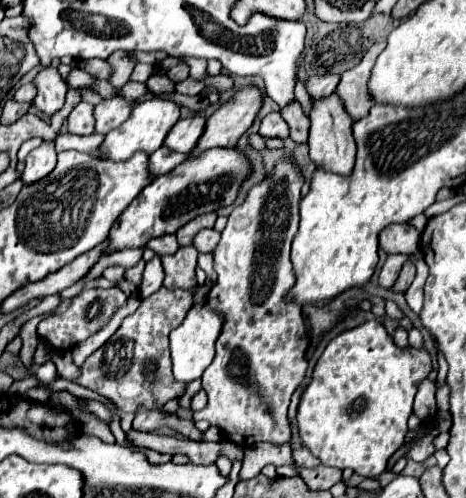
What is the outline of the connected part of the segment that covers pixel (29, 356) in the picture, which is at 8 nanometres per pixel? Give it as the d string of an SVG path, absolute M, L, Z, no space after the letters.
M45 313L40 317L34 317L27 321L21 328L19 336L22 339L22 348L19 353L19 358L21 362L30 370L32 370L34 364L34 353L38 345L38 335L36 333L36 328L38 324L45 318L51 317L53 313Z

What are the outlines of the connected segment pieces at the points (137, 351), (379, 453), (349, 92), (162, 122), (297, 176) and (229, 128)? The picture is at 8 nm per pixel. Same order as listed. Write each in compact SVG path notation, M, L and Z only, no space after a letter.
M161 287L151 297L143 299L139 309L123 321L115 335L93 355L89 355L89 359L81 365L81 377L77 377L75 383L111 399L125 413L137 413L139 409L161 409L167 401L181 397L185 385L177 383L171 373L169 333L183 323L187 311L193 307L195 291L197 287Z
M367 321L355 329L349 329L329 341L319 361L313 367L311 381L301 397L297 423L305 447L329 467L353 469L357 475L377 479L385 469L389 457L403 445L407 419L413 411L413 397L417 383L431 373L431 357L425 349L417 351L407 347L401 351L385 327L379 321Z
M383 41L383 43L375 43L373 47L369 47L369 51L361 59L361 63L341 75L337 93L341 95L345 109L353 117L353 121L365 117L369 113L369 109L375 105L375 101L367 89L367 81L369 81L373 65L375 65L375 59L385 49L385 45L387 43Z
M153 97L149 101L143 101L139 103L133 111L131 111L131 117L117 129L109 131L107 137L105 137L105 143L101 145L101 151L107 159L111 161L125 161L129 159L135 151L145 151L145 153L153 153L157 151L165 137L167 137L167 131L179 121L179 105L175 105L173 101L169 99L161 99L161 97Z
M287 155L277 165L275 173L269 175L261 185L253 187L245 203L233 209L227 227L221 233L221 241L213 251L213 263L219 279L207 295L207 303L225 315L225 325L223 333L217 339L217 355L201 377L209 403L205 409L193 413L193 421L209 421L223 431L227 441L243 449L259 441L273 445L289 443L291 429L287 421L287 407L293 391L303 383L307 373L305 351L309 347L309 333L303 323L301 307L285 299L289 287L293 287L293 265L289 251L299 225L301 185L303 175L293 169L291 155Z
M255 85L237 89L227 103L211 113L205 133L201 135L191 155L199 155L201 151L213 147L235 147L239 137L253 125L261 105L263 93Z

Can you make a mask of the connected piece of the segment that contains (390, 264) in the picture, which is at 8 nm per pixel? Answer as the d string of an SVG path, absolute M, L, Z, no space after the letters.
M389 255L381 273L379 273L379 285L385 289L391 289L393 283L397 281L397 275L399 275L405 261L407 261L405 255Z

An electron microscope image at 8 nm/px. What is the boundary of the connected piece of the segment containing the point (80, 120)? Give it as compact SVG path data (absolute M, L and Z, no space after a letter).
M85 93L83 101L73 109L73 113L67 119L69 133L75 135L93 135L93 93Z

